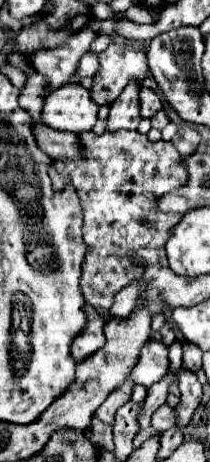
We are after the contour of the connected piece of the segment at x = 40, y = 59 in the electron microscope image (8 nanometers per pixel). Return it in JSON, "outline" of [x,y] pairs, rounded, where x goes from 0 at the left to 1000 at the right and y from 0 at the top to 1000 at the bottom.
{"outline":[[[414,56],[386,65],[386,74],[348,74],[310,100],[281,100],[271,108],[195,108],[195,117],[138,117],[148,143],[233,173],[224,199],[271,195],[310,182],[329,182],[367,156],[376,126],[424,113],[433,91],[452,87],[452,69]]]}

